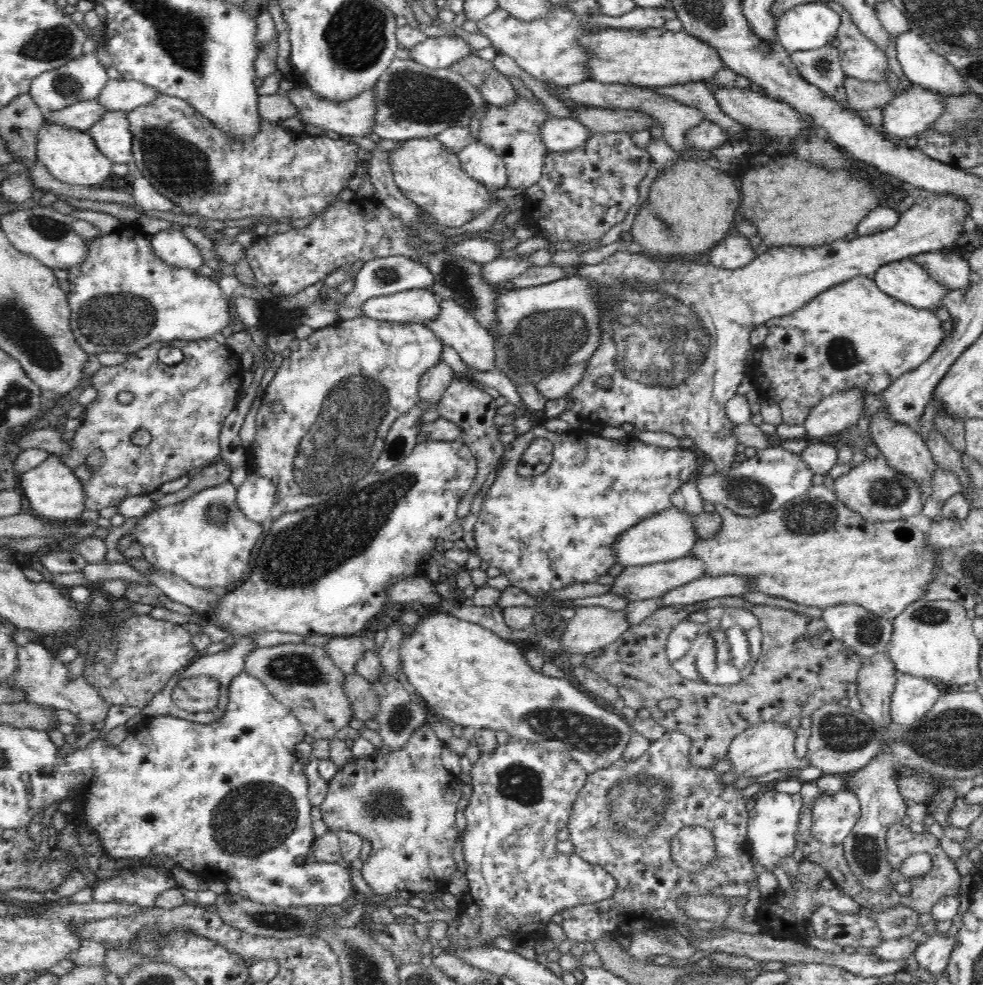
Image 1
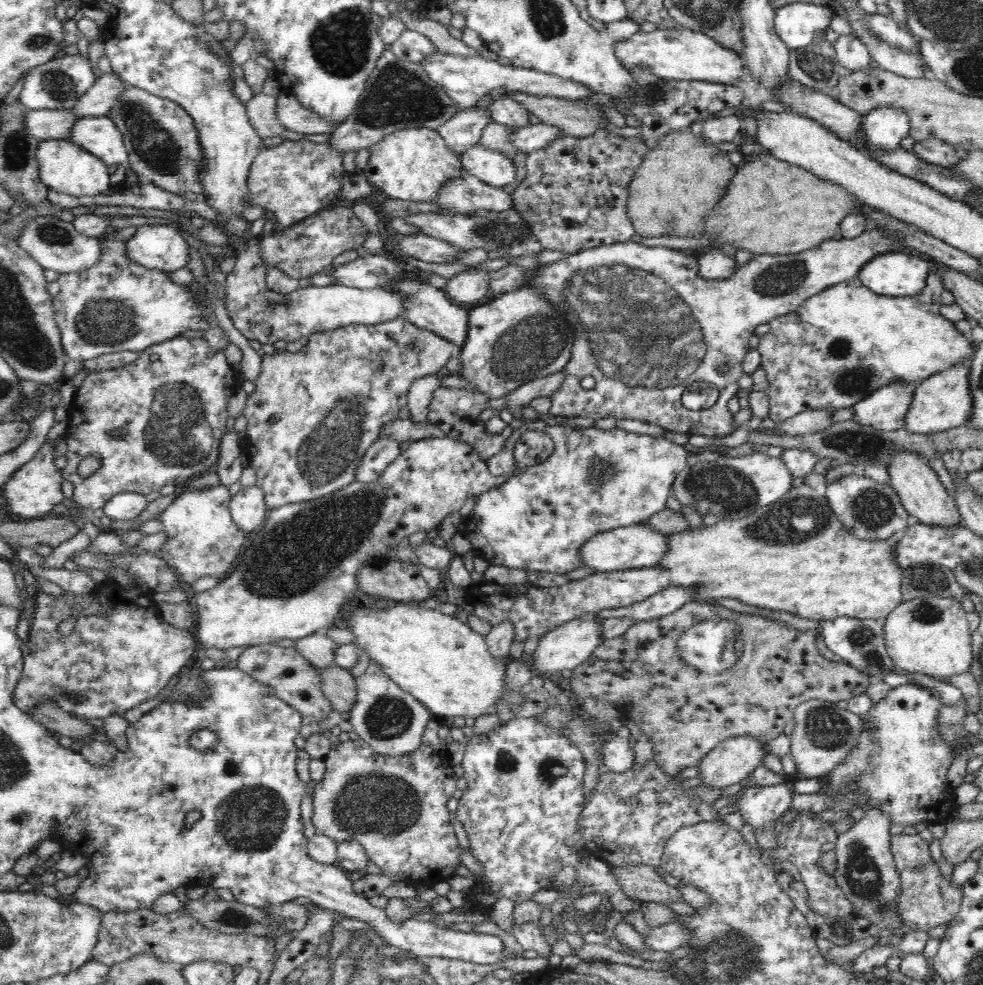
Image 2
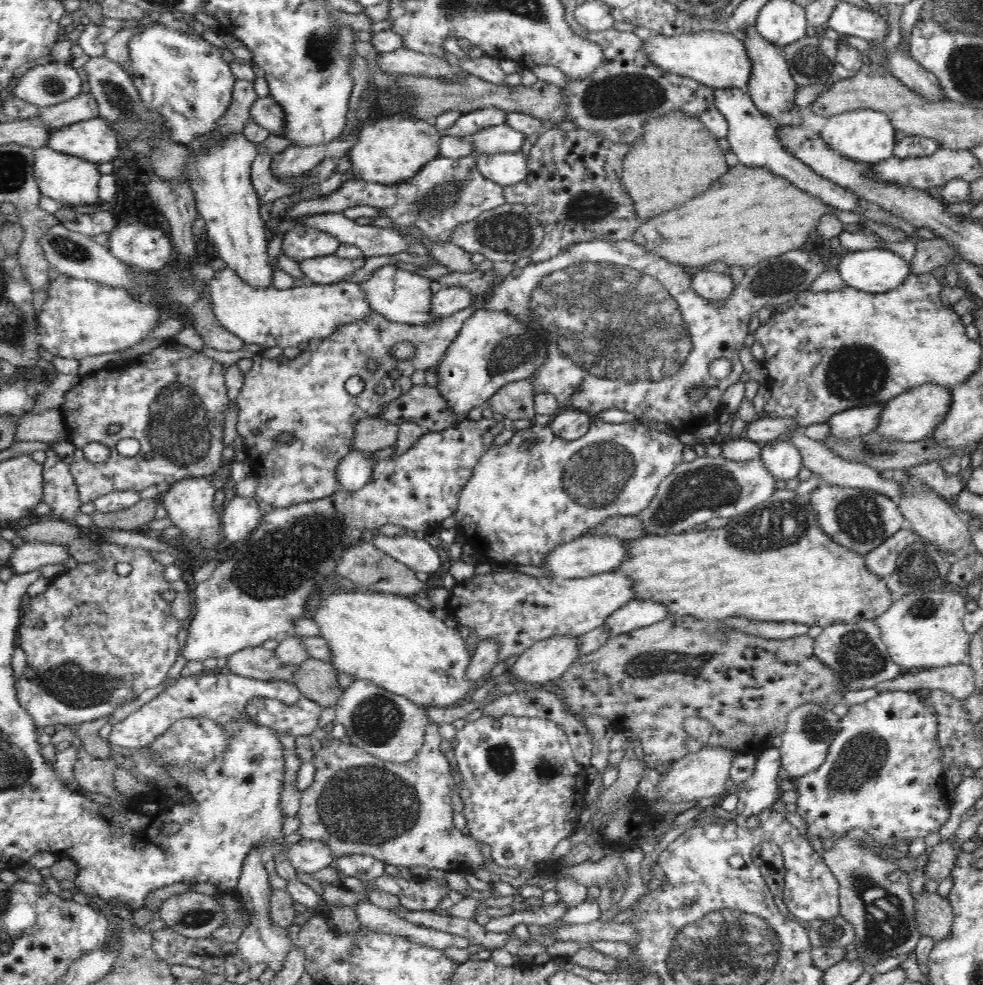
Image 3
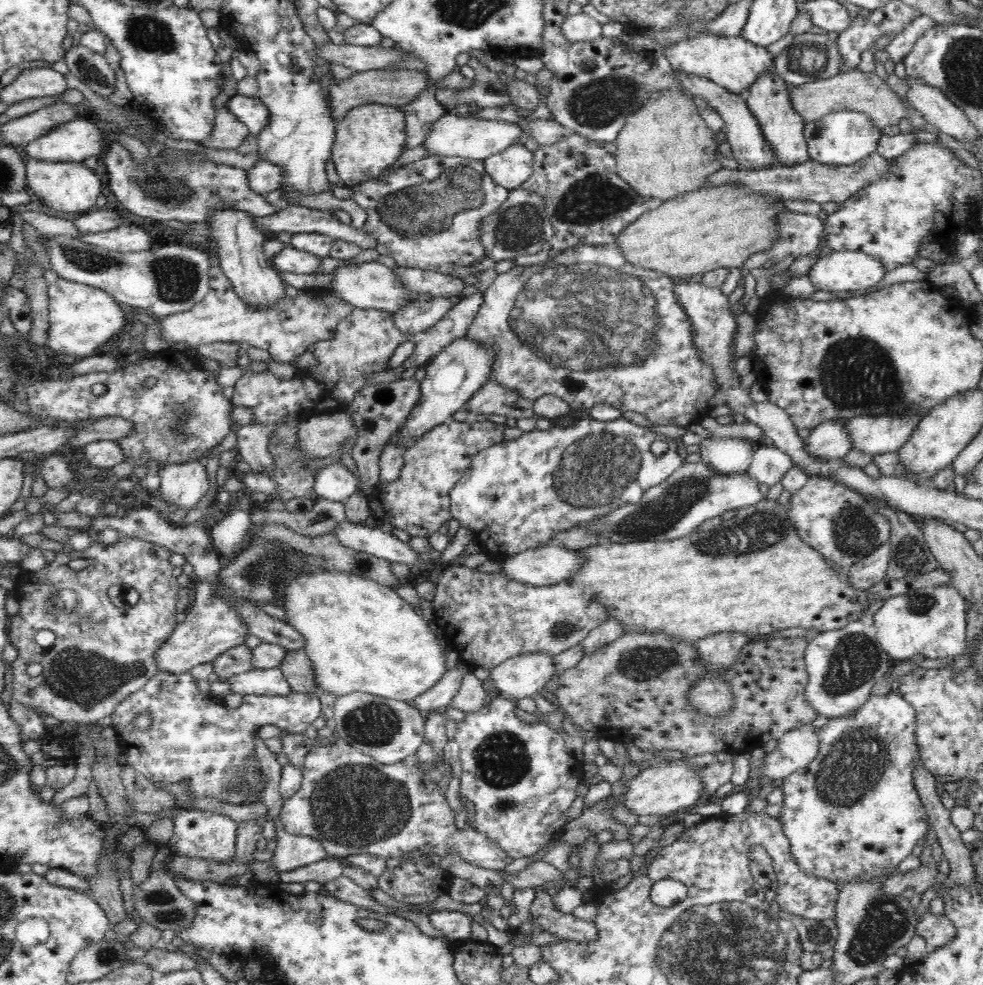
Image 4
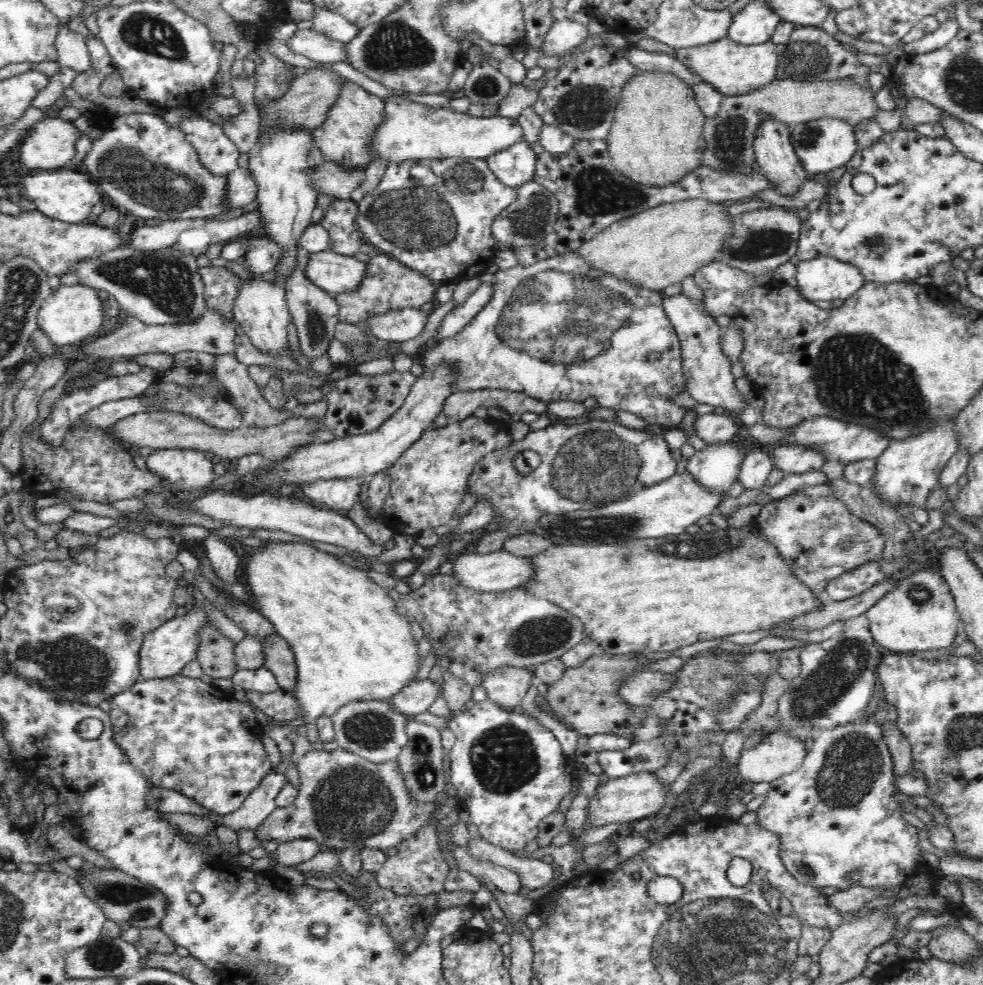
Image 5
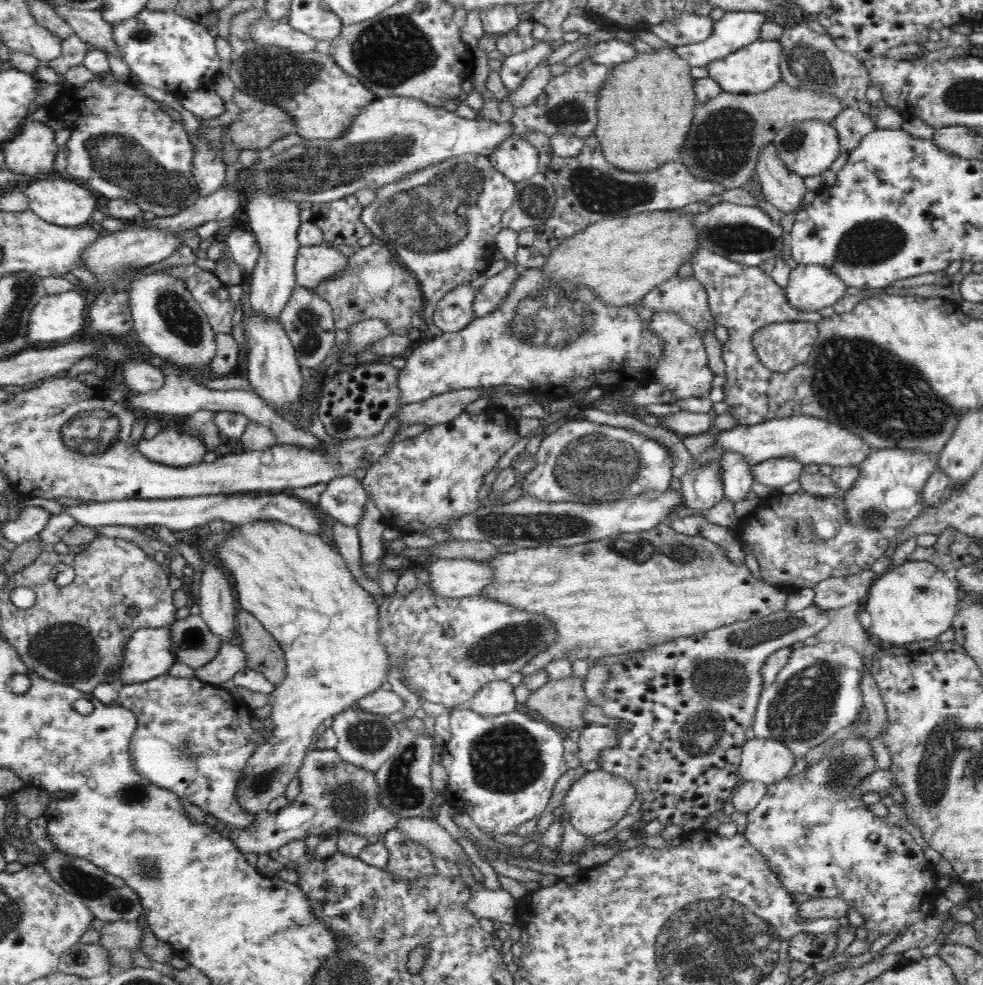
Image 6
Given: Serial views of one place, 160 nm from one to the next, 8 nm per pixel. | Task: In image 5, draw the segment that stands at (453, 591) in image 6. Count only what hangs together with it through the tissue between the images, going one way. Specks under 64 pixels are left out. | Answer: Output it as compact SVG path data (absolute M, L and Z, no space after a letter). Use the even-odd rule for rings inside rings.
M501 549L487 554L480 554L472 550L464 551L453 560L453 576L460 586L471 588L476 592L502 592L519 588L531 576L534 576L533 564L528 556L514 556Z

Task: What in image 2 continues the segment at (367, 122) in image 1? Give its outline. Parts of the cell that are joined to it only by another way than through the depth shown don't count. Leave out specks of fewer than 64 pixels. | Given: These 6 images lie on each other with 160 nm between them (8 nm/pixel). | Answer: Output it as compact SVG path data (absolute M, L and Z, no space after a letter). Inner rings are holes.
M280 93L274 107L278 122L287 130L304 135L332 134L342 123L330 123L326 119L320 119L315 112L306 110L295 96Z

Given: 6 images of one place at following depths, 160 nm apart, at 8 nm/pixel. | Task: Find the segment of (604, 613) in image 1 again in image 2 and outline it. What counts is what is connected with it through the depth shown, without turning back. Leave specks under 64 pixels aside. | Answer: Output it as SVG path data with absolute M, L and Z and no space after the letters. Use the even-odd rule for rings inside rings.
M578 618L578 620L564 622L562 626L548 631L540 638L536 650L528 658L532 669L538 675L562 672L562 670L573 671L578 665L586 662L594 652L594 649L603 642L604 640L601 637L601 621L596 618Z

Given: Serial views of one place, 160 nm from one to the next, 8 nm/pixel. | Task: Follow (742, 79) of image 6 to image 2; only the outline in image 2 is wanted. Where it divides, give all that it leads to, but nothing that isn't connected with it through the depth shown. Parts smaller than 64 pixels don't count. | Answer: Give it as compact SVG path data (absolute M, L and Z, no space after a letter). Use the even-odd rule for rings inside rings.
M680 25L676 29L638 32L615 45L617 60L625 70L646 70L662 79L695 80L718 84L737 84L745 68L741 56L716 39Z

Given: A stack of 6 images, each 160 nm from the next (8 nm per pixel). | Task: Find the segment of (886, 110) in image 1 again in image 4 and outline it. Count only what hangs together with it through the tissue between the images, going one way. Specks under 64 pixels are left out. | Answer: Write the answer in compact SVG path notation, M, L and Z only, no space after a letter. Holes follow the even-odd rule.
M831 112L818 122L812 121L804 126L804 139L809 158L820 164L848 166L857 163L875 151L882 135L882 130L876 128L866 114L859 112Z

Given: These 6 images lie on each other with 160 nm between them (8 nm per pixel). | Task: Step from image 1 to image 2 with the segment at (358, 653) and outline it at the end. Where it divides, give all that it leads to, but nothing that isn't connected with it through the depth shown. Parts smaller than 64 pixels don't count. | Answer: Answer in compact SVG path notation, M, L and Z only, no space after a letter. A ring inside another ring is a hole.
M323 632L314 633L295 641L294 648L304 658L307 658L312 666L323 669L336 665L335 648L340 644L336 644L336 642L332 641Z

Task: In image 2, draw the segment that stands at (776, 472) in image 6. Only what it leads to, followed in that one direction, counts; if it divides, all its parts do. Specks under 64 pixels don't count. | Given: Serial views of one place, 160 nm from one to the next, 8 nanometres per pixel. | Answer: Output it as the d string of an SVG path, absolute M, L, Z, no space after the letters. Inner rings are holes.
M892 382L878 388L870 396L853 406L853 420L878 430L891 431L904 428L904 417L919 382Z

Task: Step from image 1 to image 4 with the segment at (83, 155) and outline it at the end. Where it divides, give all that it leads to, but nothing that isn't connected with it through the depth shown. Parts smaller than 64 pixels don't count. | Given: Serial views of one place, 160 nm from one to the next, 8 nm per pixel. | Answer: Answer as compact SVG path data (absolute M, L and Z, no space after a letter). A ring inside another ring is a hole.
M29 158L25 165L27 186L50 210L84 214L96 207L96 199L102 194L100 177L82 162L46 162Z

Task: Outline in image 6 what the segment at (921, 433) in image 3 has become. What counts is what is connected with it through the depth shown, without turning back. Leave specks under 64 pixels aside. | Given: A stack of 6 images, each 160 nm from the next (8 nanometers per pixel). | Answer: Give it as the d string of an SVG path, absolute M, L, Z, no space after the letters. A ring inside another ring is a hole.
M806 415L725 429L716 436L713 446L726 454L737 452L748 461L748 465L753 466L771 459L787 459L802 465L814 463L833 467L859 466L872 452L871 446L853 432L829 420Z

